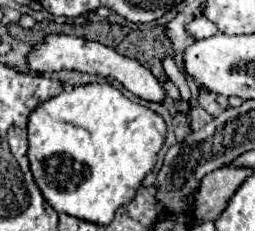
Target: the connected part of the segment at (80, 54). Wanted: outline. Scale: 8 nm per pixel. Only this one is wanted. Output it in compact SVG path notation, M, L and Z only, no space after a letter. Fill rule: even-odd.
M47 35L41 43L31 47L31 51L27 55L27 65L35 73L77 69L83 73L105 75L105 77L121 81L131 93L135 93L141 99L147 99L147 101L163 101L165 99L165 89L159 85L159 81L151 75L149 69L145 69L143 65L139 65L133 59L121 57L115 49L109 49L97 41L87 41L87 39L73 37L73 35Z

